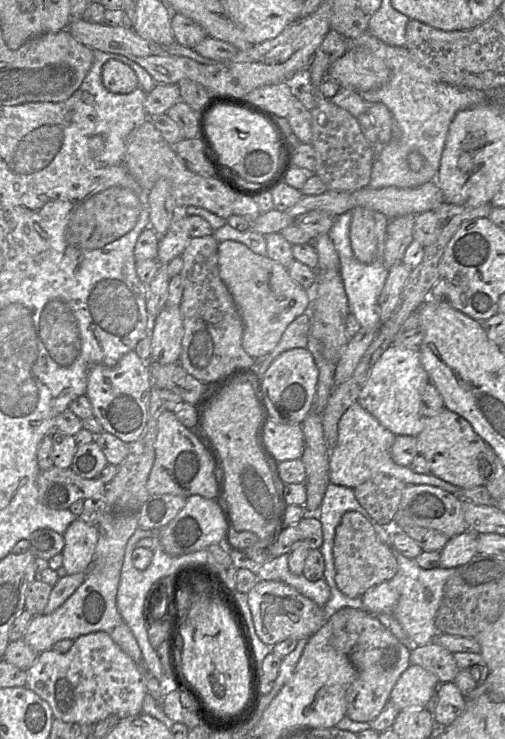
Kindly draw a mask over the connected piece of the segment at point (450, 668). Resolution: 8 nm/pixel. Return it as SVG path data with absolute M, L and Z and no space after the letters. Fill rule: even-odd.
M433 641L423 646L412 646L410 662L411 664L421 666L422 668L433 673L438 678L440 683L453 681L459 670L454 654Z

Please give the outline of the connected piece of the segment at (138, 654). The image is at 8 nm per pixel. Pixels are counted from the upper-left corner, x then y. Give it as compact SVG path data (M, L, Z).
M107 510L102 514L98 524L98 542L94 553L94 559L87 570L87 575L83 583L75 590L75 592L54 612L51 614L38 614L31 618L22 639L36 652L43 652L51 649L53 644L62 639L75 640L81 635L92 632L104 631L112 640L125 652L144 673L144 683L149 693L162 705L162 699L165 696L165 688L170 685L162 685L152 674L150 674L145 665L142 652L138 643L122 616L120 615L116 605L116 594L120 580L120 572L124 558L124 550L129 538L138 528L138 512L137 513L115 513Z

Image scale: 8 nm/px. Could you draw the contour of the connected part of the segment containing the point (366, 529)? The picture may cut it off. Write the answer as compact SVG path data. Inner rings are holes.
M356 511L345 512L335 529L333 543L335 582L350 598L361 597L369 588L392 579L398 570L395 556L377 537L370 522Z

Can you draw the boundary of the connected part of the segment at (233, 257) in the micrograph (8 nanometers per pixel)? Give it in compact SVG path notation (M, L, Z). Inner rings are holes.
M233 240L220 242L218 268L243 321L242 347L252 358L269 354L287 326L310 309L311 291L298 285L280 263L254 253L243 243Z

